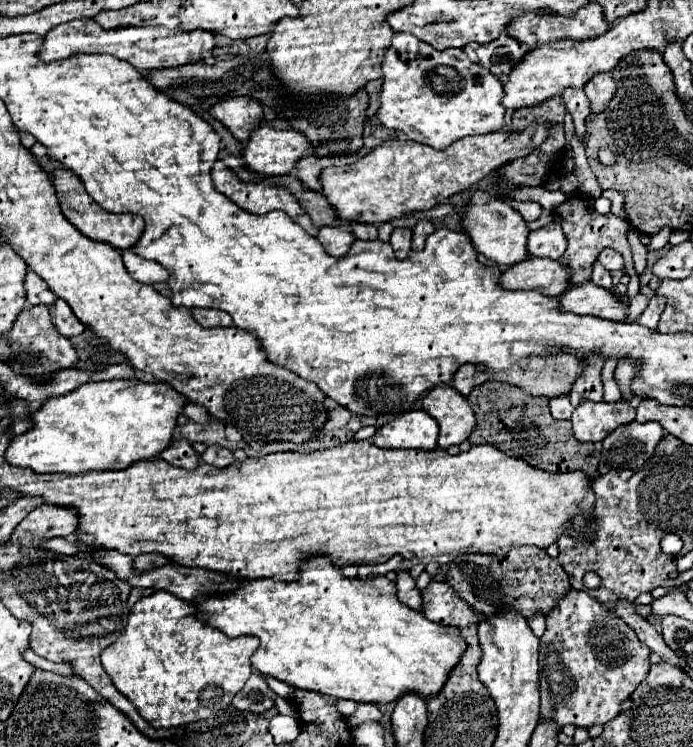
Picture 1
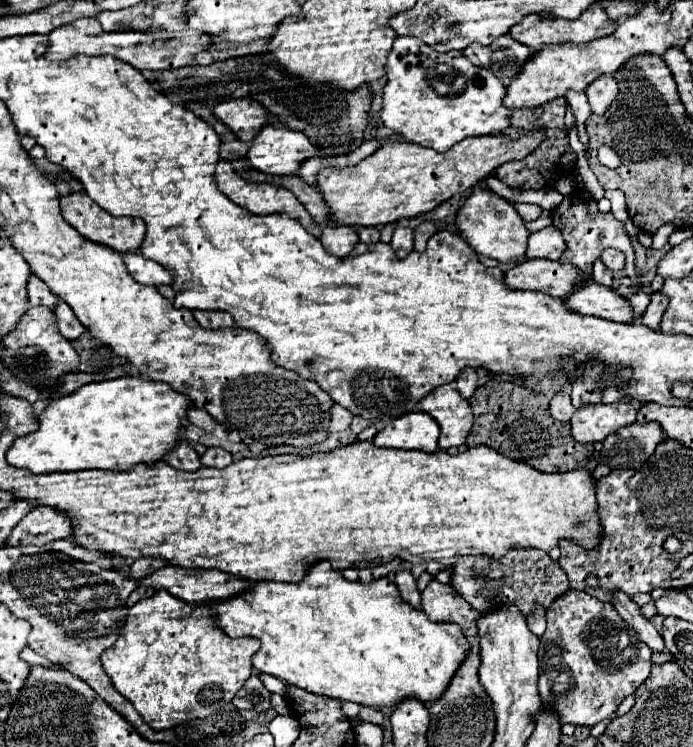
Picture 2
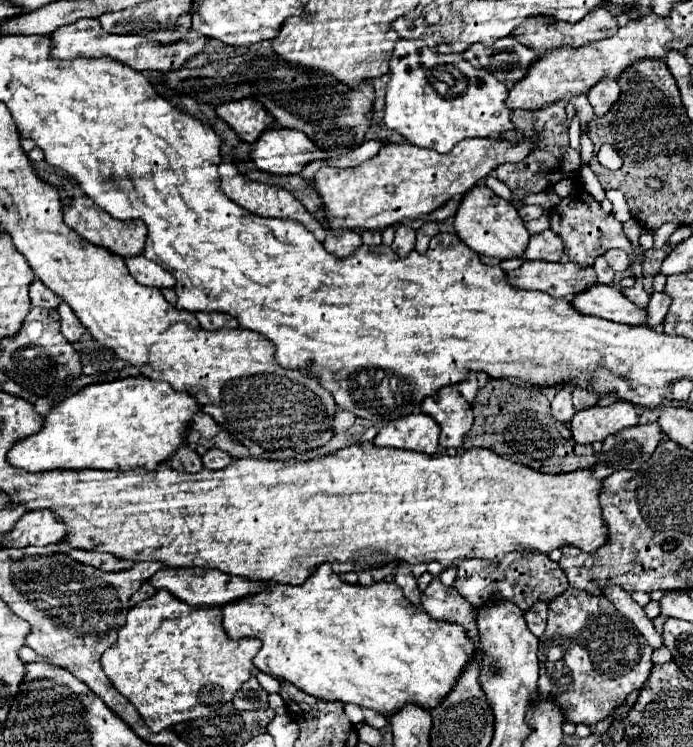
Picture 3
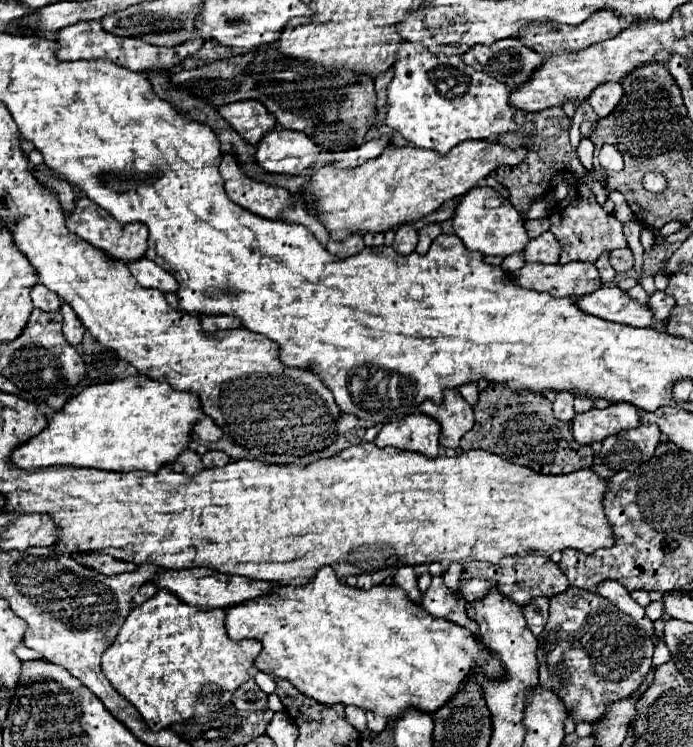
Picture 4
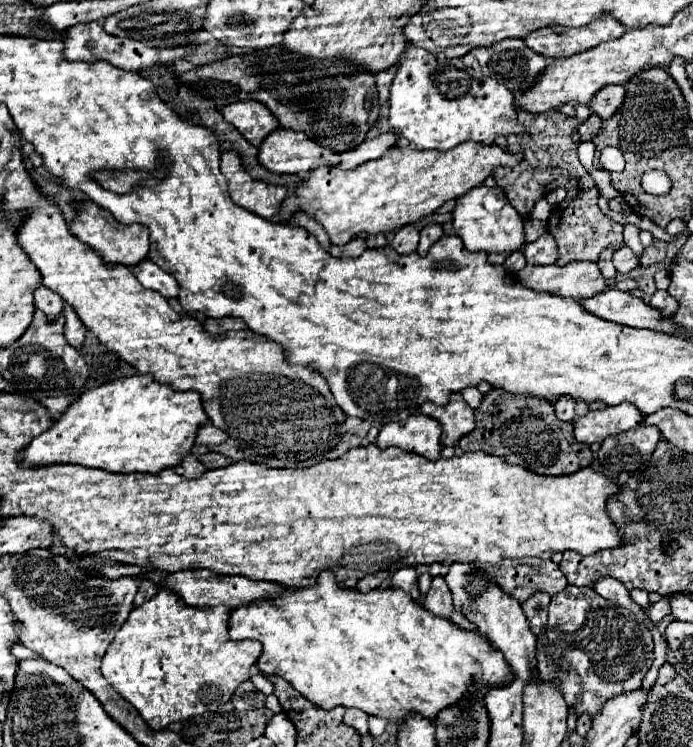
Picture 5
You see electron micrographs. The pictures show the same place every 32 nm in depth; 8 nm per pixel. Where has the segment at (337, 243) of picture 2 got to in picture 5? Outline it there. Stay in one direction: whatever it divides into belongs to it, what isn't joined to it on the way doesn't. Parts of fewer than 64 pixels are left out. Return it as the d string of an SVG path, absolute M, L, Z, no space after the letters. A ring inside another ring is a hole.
M358 236L358 238L352 240L348 246L332 246L330 254L336 256L336 258L358 258L366 248L368 248L368 246L366 246L366 240Z

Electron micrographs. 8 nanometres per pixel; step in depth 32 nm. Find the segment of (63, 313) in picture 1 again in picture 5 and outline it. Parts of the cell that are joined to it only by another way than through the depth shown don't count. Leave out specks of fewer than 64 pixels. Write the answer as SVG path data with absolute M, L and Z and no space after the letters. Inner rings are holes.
M70 304L64 306L64 316L66 316L66 326L64 326L66 340L68 340L76 350L80 350L82 344L84 344L86 326L84 326L82 320L76 316L76 312L74 312L74 308L72 308Z

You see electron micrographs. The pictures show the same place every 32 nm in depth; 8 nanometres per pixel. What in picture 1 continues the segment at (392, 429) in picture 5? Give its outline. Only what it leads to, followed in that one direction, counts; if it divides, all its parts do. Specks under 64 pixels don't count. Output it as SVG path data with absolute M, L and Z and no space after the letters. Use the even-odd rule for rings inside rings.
M410 410L396 416L372 438L372 442L380 448L418 448L418 450L434 450L436 440L438 424L424 410Z

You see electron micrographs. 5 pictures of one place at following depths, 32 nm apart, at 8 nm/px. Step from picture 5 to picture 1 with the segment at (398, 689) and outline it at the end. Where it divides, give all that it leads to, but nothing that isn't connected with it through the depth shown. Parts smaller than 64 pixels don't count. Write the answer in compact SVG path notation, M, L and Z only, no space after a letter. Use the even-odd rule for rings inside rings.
M328 558L304 560L300 580L296 582L272 582L268 578L252 582L244 580L236 592L224 596L202 596L198 608L202 610L202 620L230 638L260 638L260 648L251 657L253 669L260 674L274 676L294 688L354 702L388 704L404 694L418 694L428 700L444 688L452 668L460 662L460 654L466 650L466 642L456 626L432 624L422 612L402 604L396 596L396 586L386 576L350 580L344 578Z

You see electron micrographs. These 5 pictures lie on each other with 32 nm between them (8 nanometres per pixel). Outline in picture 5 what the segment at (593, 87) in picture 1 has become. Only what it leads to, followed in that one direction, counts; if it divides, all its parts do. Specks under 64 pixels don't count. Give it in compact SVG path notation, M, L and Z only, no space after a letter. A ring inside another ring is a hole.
M608 86L608 88L602 88L598 94L596 94L596 100L592 100L590 108L592 112L596 112L600 118L608 120L610 116L616 114L616 110L622 106L626 98L626 88L624 86Z

